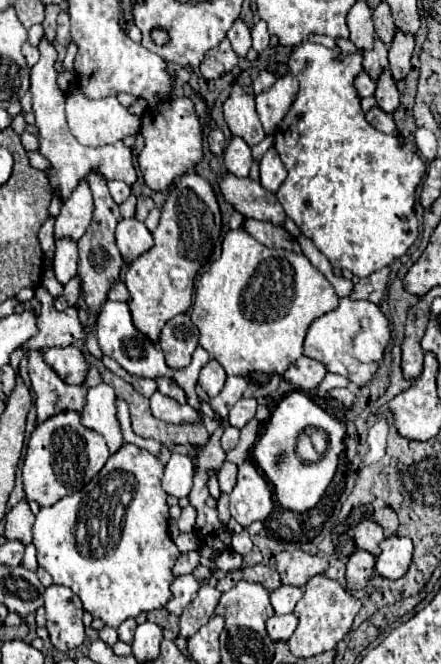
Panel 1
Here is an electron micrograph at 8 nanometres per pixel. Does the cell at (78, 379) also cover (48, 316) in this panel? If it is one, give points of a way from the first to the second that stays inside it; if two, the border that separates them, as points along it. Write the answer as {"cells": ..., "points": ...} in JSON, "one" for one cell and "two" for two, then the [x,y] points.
{"cells":"two","points":[[42,351],[53,347],[68,347],[69,345],[74,344],[81,345],[81,347],[83,347],[84,349]]}

